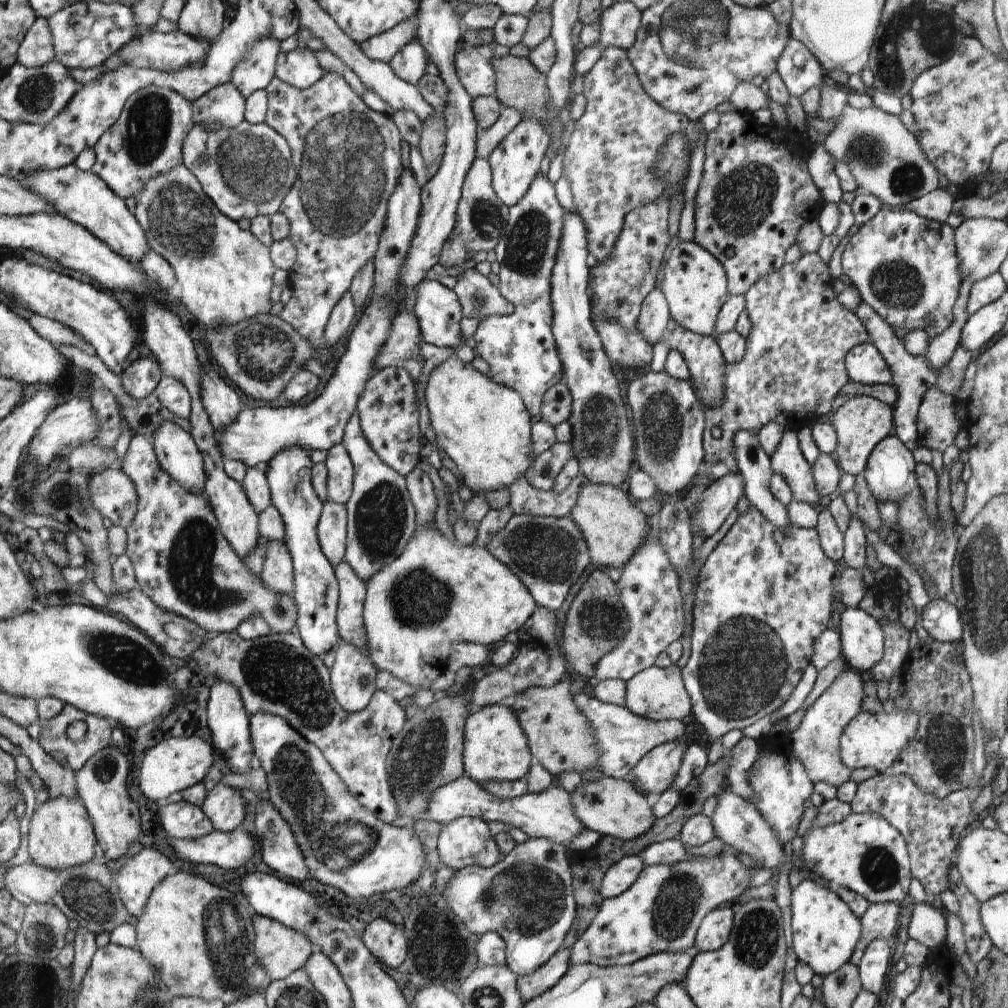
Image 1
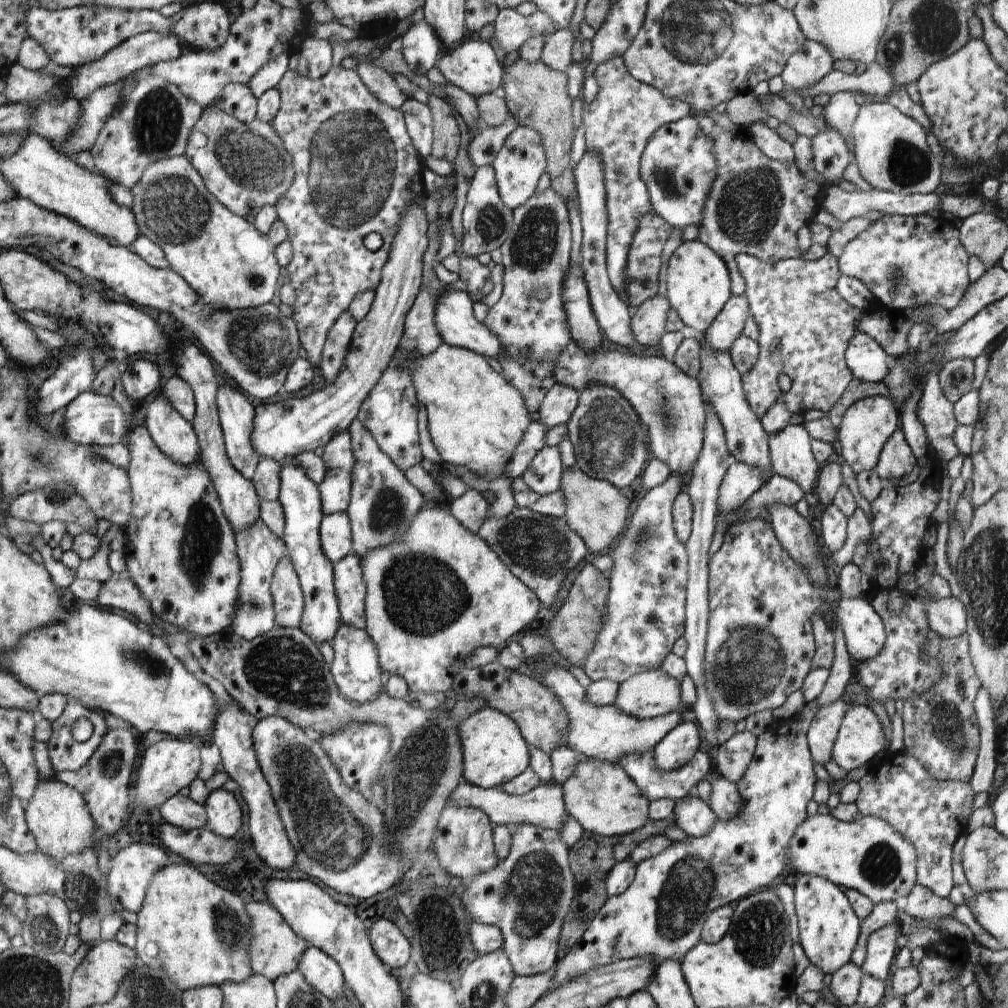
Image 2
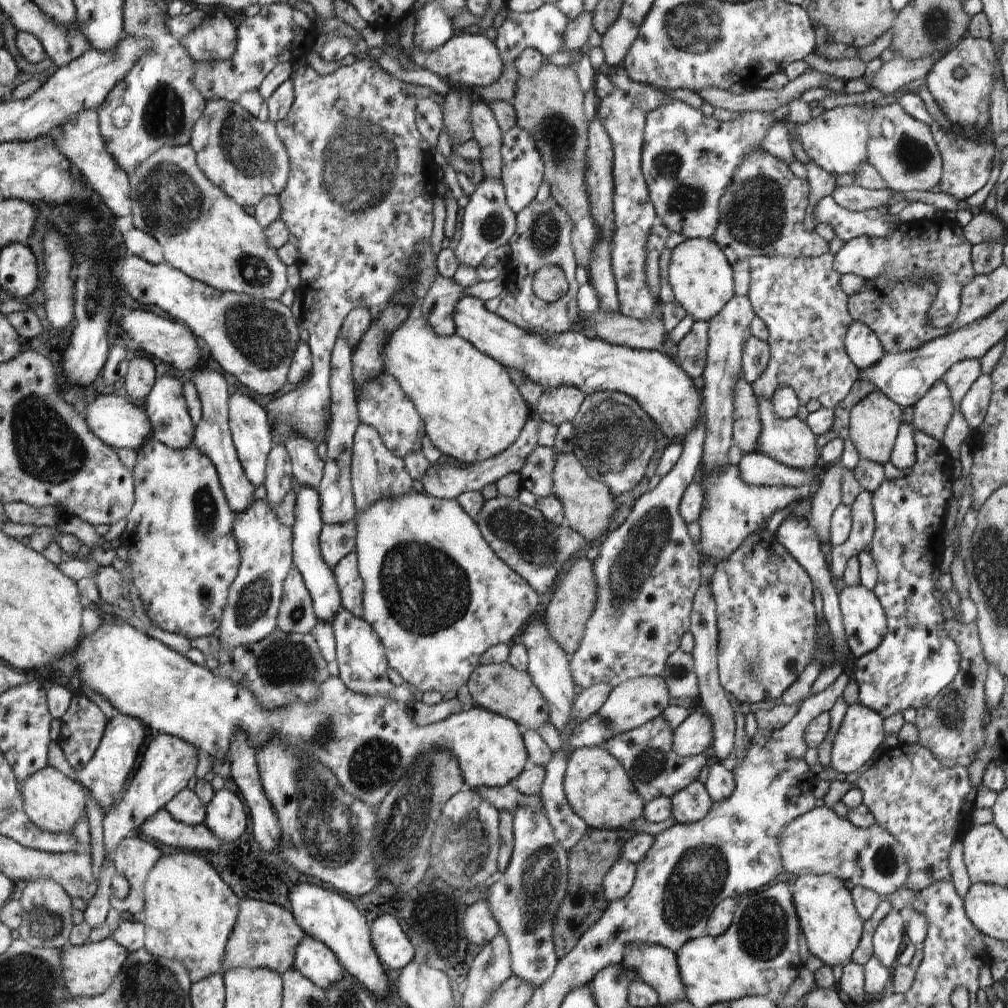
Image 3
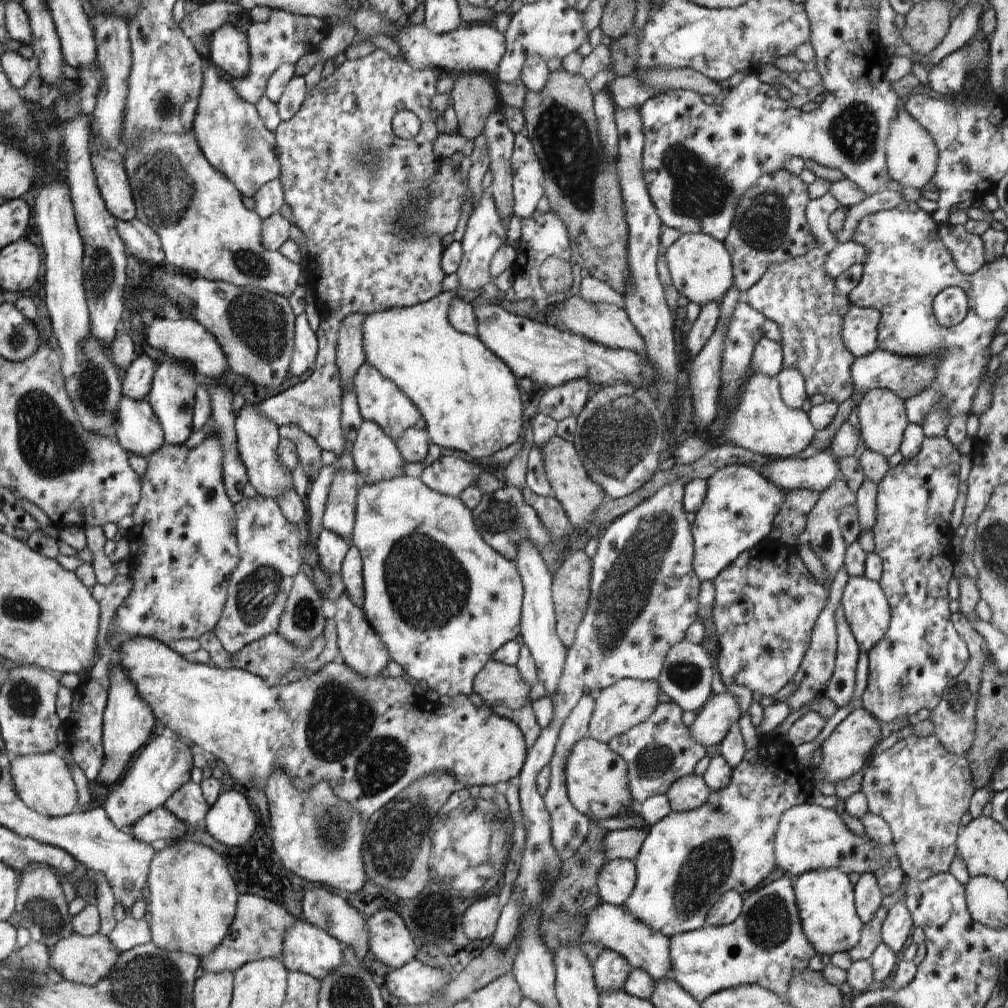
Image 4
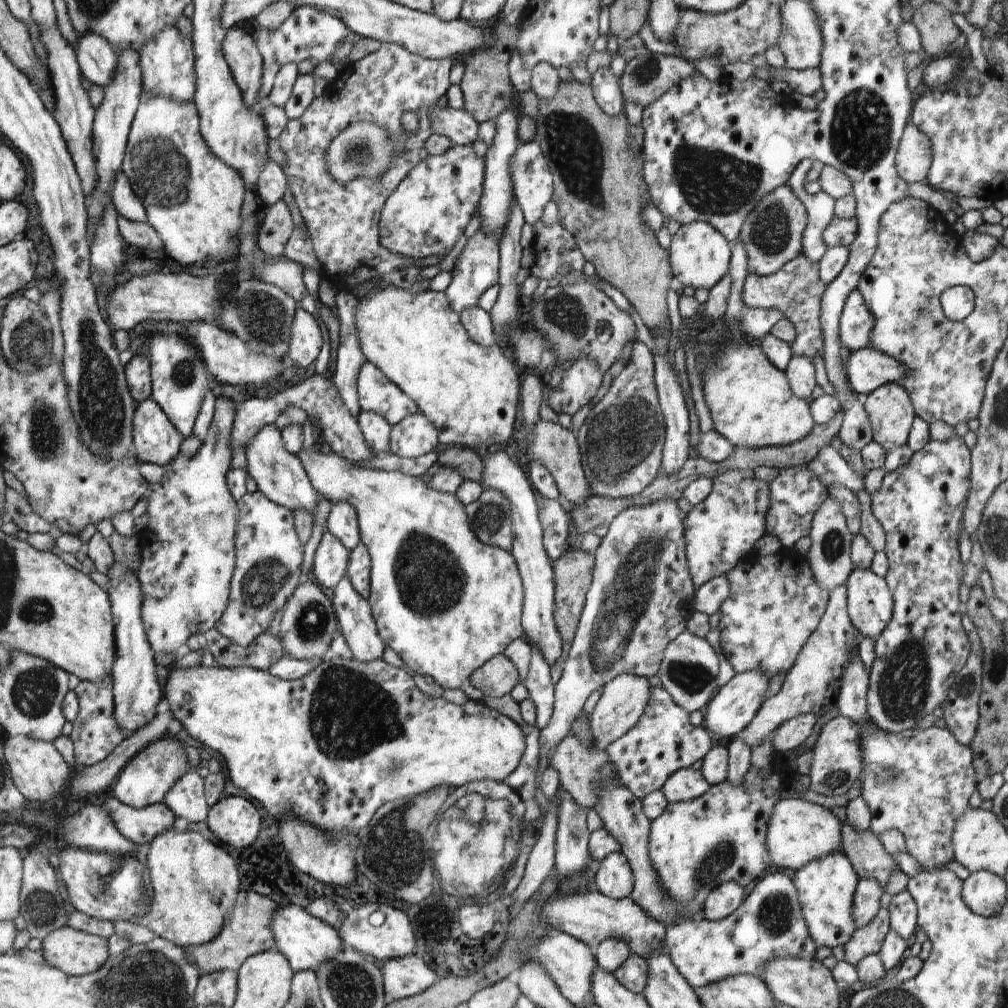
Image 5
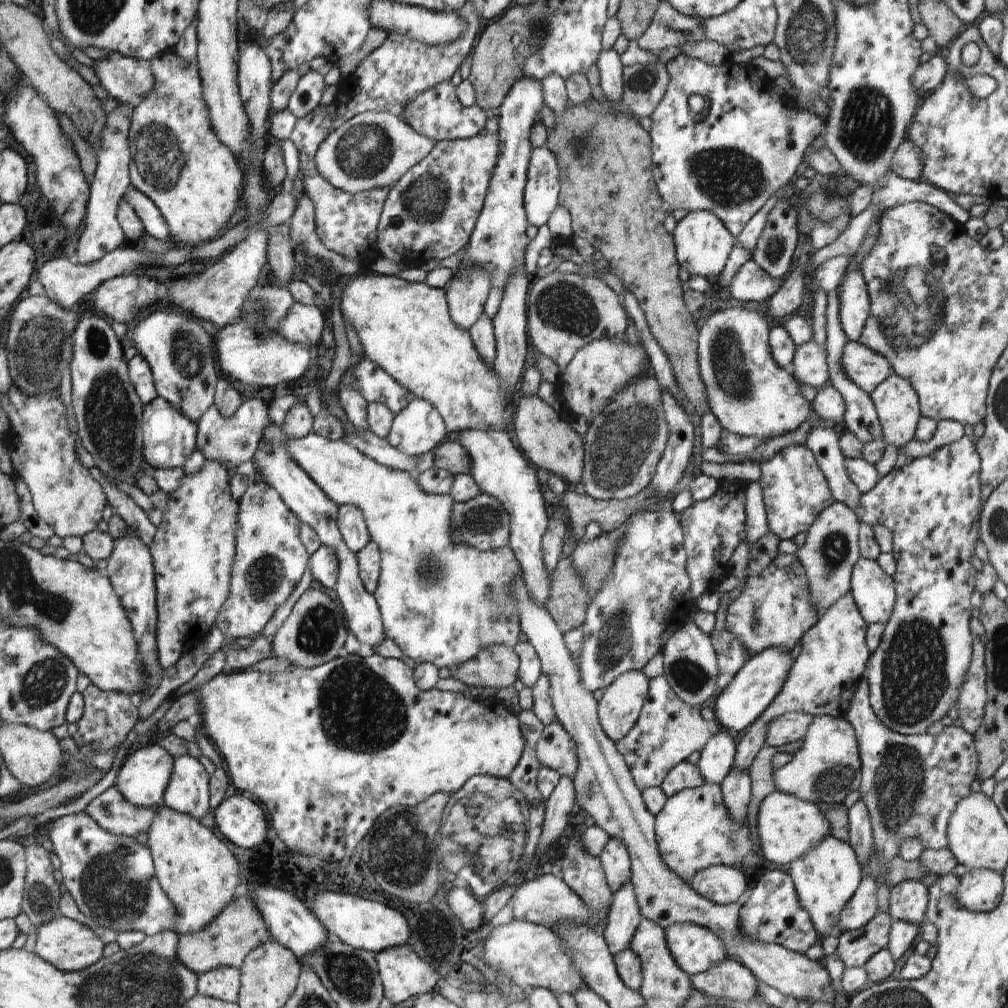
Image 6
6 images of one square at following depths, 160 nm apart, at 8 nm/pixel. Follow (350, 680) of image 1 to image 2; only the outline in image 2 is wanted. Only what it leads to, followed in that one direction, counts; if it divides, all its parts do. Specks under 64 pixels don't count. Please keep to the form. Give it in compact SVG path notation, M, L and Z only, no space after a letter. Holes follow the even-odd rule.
M341 623L335 638L330 642L335 652L332 662L329 662L332 667L333 680L346 700L360 704L369 703L376 700L382 691L386 691L386 686L380 683L382 673L380 654L369 633L364 629Z

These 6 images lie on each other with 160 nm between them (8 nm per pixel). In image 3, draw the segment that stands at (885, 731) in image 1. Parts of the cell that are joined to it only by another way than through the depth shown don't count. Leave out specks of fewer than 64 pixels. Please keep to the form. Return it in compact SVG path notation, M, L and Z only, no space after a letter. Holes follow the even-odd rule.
M858 702L848 705L846 714L842 720L840 728L834 738L831 752L831 767L840 773L842 777L849 778L850 774L862 768L872 754L880 748L884 742L884 718L874 709L864 706Z

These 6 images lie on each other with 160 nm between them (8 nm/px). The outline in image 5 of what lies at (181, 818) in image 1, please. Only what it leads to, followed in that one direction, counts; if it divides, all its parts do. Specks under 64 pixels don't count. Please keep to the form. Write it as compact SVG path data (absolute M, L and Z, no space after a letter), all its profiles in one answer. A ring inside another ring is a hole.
M196 770L187 773L163 800L164 804L188 822L207 820L209 804L205 799L205 779Z

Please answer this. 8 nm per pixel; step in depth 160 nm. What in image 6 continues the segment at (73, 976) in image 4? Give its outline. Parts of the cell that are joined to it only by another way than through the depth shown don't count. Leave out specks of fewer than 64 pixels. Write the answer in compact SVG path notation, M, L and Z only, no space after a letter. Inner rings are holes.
M64 915L57 916L49 923L44 923L37 929L33 929L37 934L35 951L42 960L49 961L66 972L80 972L85 968L92 967L104 956L104 946L93 929L85 924L66 918Z

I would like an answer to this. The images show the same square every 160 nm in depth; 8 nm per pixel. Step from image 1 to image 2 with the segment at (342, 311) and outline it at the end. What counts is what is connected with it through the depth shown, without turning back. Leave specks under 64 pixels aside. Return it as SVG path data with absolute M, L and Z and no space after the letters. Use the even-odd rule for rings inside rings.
M346 309L342 312L342 320L338 320L338 324L333 324L328 331L321 354L321 362L318 364L322 377L326 379L326 384L337 379L338 373L343 367L342 362L349 351L356 326L357 322Z

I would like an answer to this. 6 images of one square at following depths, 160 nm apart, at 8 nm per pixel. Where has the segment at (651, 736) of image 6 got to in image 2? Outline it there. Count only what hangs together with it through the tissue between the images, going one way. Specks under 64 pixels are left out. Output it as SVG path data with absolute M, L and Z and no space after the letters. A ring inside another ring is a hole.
M650 749L647 753L643 753L642 755L622 757L617 762L649 801L674 799L678 802L678 800L686 798L688 791L692 787L696 787L697 784L704 779L704 776L708 774L708 770L711 769L711 761L708 759L708 755L702 750L696 751L693 759L687 765L668 772L661 771L659 767L655 766L653 749Z

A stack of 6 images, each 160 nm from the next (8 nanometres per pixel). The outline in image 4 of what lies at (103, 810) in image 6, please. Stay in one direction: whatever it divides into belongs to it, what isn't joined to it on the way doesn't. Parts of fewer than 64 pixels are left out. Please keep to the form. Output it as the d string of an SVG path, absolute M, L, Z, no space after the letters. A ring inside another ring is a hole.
M162 805L150 811L130 829L130 834L146 844L154 840L163 840L166 844L176 843L186 837L189 825L181 821L174 813Z

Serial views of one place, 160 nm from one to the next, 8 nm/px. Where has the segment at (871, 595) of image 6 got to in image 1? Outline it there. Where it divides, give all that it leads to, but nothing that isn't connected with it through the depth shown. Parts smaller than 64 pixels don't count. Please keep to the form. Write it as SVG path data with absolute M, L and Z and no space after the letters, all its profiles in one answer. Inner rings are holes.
M846 608L840 619L841 656L855 671L869 672L882 660L885 638L881 624L862 609Z

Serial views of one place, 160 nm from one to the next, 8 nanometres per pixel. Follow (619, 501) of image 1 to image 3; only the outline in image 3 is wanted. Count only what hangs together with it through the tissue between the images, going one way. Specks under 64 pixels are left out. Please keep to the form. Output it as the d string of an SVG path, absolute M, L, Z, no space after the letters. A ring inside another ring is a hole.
M557 453L553 468L553 493L562 503L566 524L571 529L577 529L586 540L600 540L608 533L608 524L616 507L614 495L603 483L590 478L581 461L573 453ZM605 534L605 535L604 535Z

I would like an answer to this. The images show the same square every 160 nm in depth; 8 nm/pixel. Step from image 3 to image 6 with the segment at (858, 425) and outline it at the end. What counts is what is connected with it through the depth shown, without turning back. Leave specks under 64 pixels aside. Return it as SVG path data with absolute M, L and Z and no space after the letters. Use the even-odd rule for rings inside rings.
M892 373L869 394L874 403L883 439L897 449L915 438L921 417L914 387L899 374Z

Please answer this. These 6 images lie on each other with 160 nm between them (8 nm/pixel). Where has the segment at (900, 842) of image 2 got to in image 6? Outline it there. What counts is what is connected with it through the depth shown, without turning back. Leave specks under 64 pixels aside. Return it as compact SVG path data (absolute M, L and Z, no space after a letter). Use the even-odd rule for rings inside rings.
M778 790L771 792L759 804L755 820L758 840L767 866L790 864L831 834L829 820L820 813L816 803Z

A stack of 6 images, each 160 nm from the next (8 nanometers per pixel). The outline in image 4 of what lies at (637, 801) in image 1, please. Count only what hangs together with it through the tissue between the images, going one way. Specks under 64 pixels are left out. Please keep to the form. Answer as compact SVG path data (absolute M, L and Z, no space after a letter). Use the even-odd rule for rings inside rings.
M584 737L574 744L565 766L566 786L574 808L585 814L590 822L620 815L633 803L629 789L627 764L622 757L603 742Z

